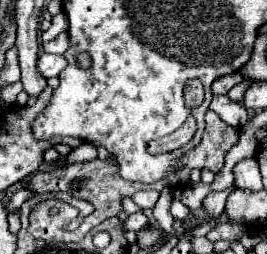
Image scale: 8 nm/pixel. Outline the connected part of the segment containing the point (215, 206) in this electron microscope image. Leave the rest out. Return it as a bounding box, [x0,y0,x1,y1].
[203,187,235,217]

